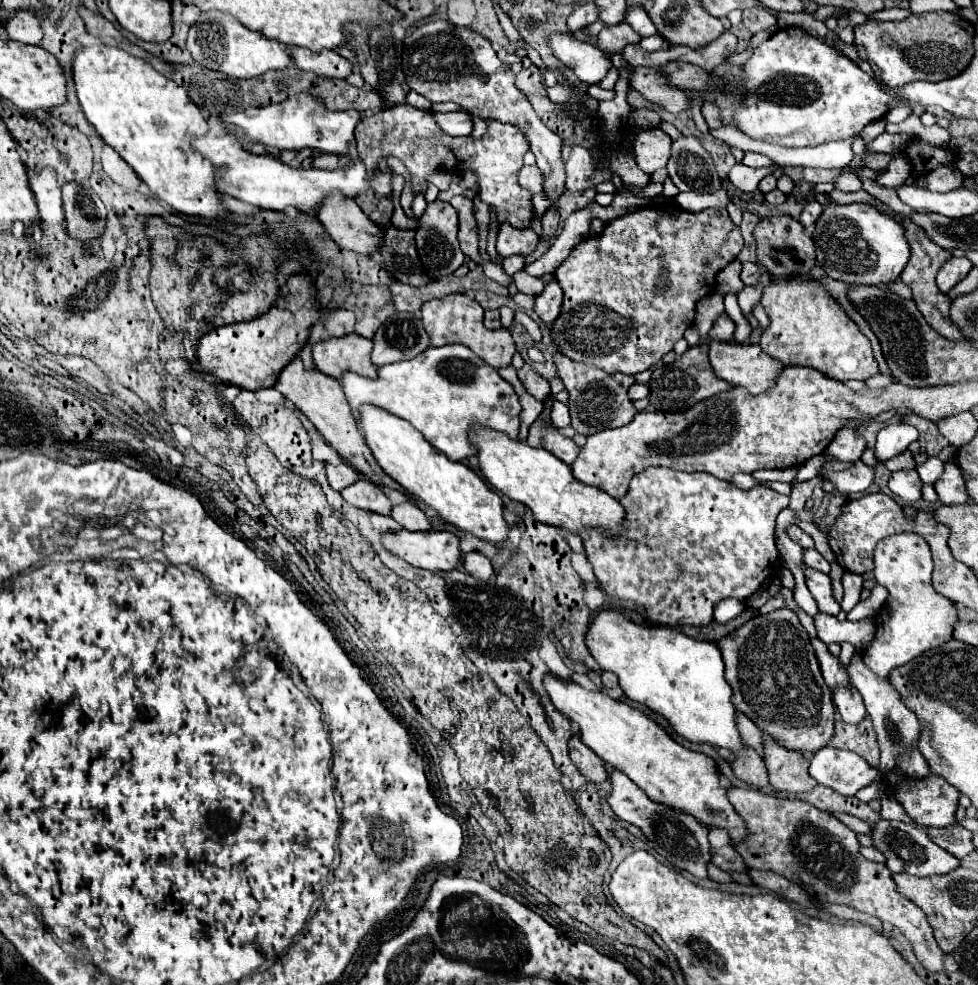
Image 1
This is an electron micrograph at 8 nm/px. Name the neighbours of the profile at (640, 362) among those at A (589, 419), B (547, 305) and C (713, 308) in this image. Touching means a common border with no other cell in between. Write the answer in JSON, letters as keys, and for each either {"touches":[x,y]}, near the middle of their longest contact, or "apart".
{"A":{"touches":[592,365]},"B":{"touches":[561,302]},"C":{"touches":[697,304]}}

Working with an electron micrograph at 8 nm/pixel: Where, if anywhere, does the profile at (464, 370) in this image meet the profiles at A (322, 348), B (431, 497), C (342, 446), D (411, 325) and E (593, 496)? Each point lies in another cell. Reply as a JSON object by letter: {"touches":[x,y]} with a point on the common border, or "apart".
{"A":{"touches":[360,375]},"B":{"touches":[412,426]},"C":{"touches":[346,399]},"D":{"touches":[403,360]},"E":{"touches":[487,427]}}

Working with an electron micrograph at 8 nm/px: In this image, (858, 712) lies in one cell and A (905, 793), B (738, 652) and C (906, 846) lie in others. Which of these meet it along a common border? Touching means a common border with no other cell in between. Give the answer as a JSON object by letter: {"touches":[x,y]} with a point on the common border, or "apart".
{"A":"apart","B":{"touches":[832,699]},"C":"apart"}

